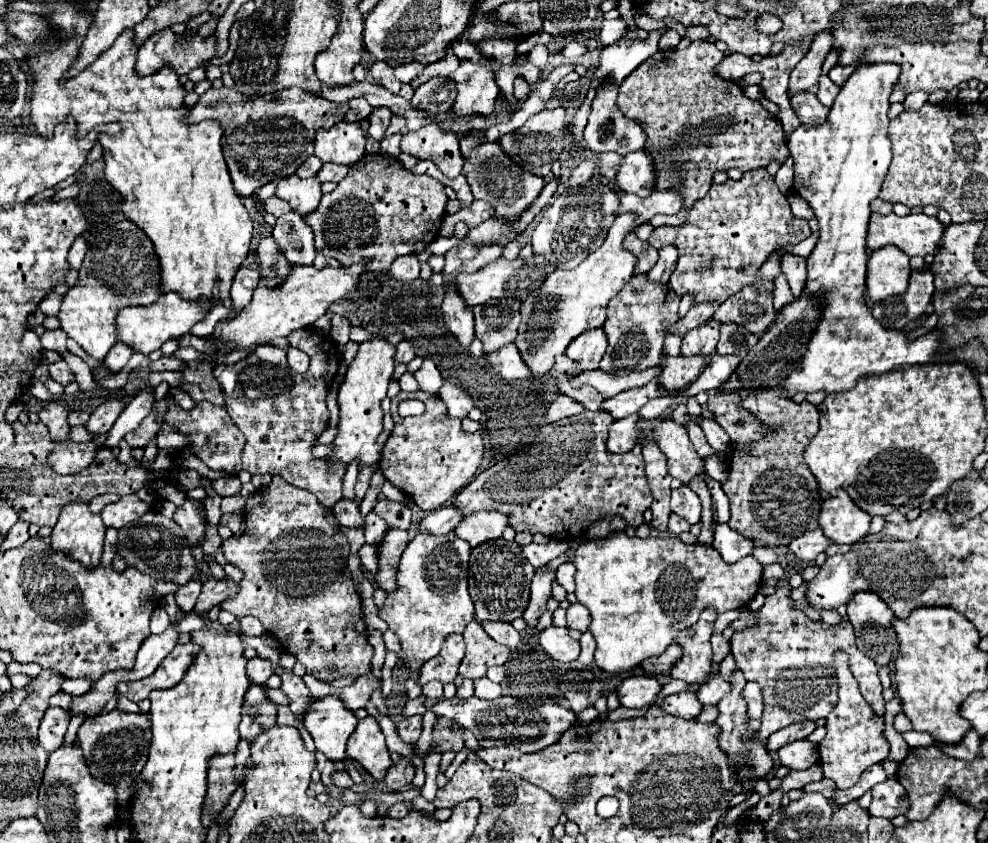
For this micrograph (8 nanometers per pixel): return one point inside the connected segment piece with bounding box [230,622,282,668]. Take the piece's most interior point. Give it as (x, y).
(270, 652)

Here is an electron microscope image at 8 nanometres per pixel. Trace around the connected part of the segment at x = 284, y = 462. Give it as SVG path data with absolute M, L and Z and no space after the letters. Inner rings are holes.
M314 327L290 333L288 345L302 349L310 357L306 373L292 371L286 361L286 349L274 345L260 345L252 355L234 365L216 365L214 373L224 391L226 411L246 437L242 469L252 475L280 475L288 483L314 493L324 507L332 507L332 503L342 499L346 465L314 457L312 447L318 445L316 439L328 423L326 393L338 371L338 351L334 341L328 335L316 333Z

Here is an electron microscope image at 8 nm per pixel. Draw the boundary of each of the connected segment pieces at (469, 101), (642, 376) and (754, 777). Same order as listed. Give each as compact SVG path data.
M462 61L450 79L456 81L456 89L458 89L458 97L452 107L456 115L486 117L494 111L500 89L490 69L486 69L484 65L474 65L470 61Z
M656 365L652 369L646 369L646 371L636 371L636 373L626 373L626 375L608 375L600 369L596 369L594 373L582 373L580 377L572 377L572 385L592 385L598 389L598 393L608 399L608 397L614 397L622 391L628 391L628 389L634 389L634 387L642 387L646 385L648 381L656 379L660 375L662 367Z
M740 669L734 671L734 675L730 679L730 685L732 685L732 689L716 705L718 707L716 725L720 727L718 745L726 753L726 757L730 759L730 765L732 765L734 775L736 775L736 781L742 785L742 793L748 799L754 793L754 783L760 781L760 779L766 779L770 775L770 771L774 767L774 761L772 761L772 755L766 751L766 747L762 747L762 743L758 739L758 731L748 725L750 717L746 713L746 701L742 697L742 689L746 685L746 679L744 679Z

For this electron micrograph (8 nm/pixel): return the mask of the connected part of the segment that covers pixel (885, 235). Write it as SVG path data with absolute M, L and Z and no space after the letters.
M872 213L866 247L874 251L884 245L894 245L908 257L914 255L926 257L936 253L942 233L944 225L936 217L928 217L924 213L920 215L912 213L908 217L898 217L894 213L890 215Z

